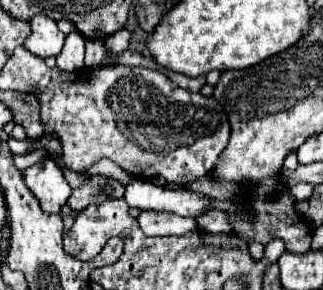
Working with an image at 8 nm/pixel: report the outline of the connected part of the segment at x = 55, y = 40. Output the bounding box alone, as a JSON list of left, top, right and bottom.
[24,16,66,58]

